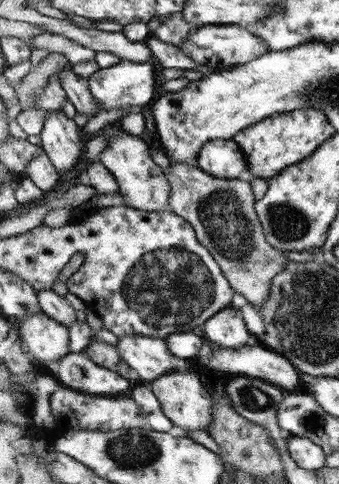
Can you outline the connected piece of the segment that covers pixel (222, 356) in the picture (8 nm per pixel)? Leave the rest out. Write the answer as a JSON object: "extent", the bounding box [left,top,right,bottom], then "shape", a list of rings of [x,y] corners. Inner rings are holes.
{"extent":[207,341,299,393],"shape":[[[253,341],[239,348],[214,347],[207,366],[225,374],[260,378],[289,393],[296,392],[299,374],[293,364],[263,346]]]}

